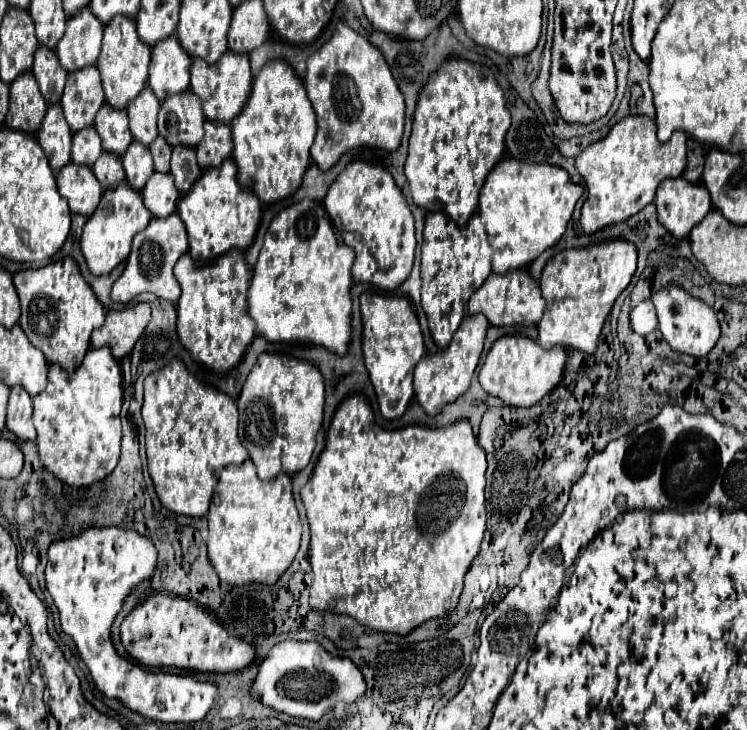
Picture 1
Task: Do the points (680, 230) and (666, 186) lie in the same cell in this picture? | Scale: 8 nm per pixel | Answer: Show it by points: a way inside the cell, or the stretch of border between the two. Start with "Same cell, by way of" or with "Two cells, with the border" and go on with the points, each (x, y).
Same cell, by way of (677, 226), (673, 212)

